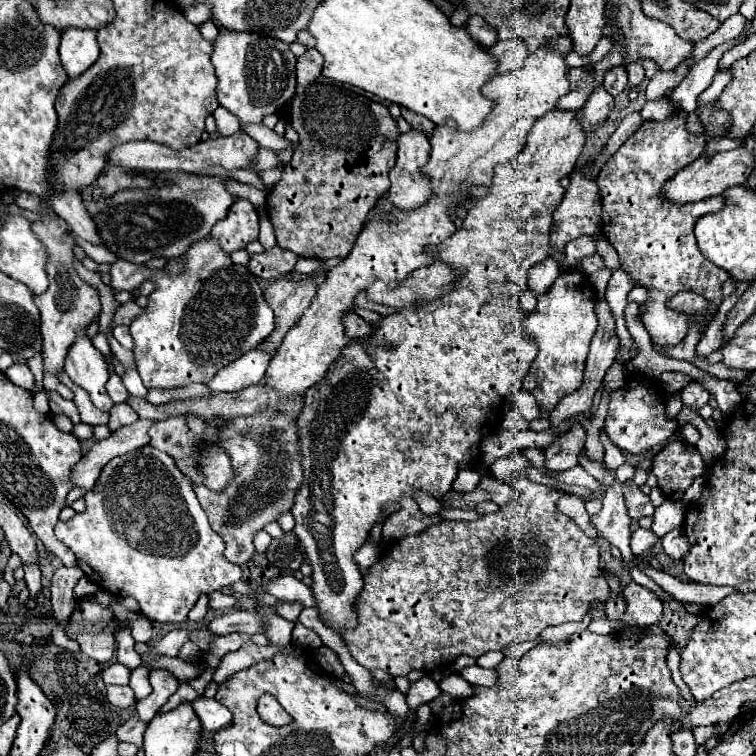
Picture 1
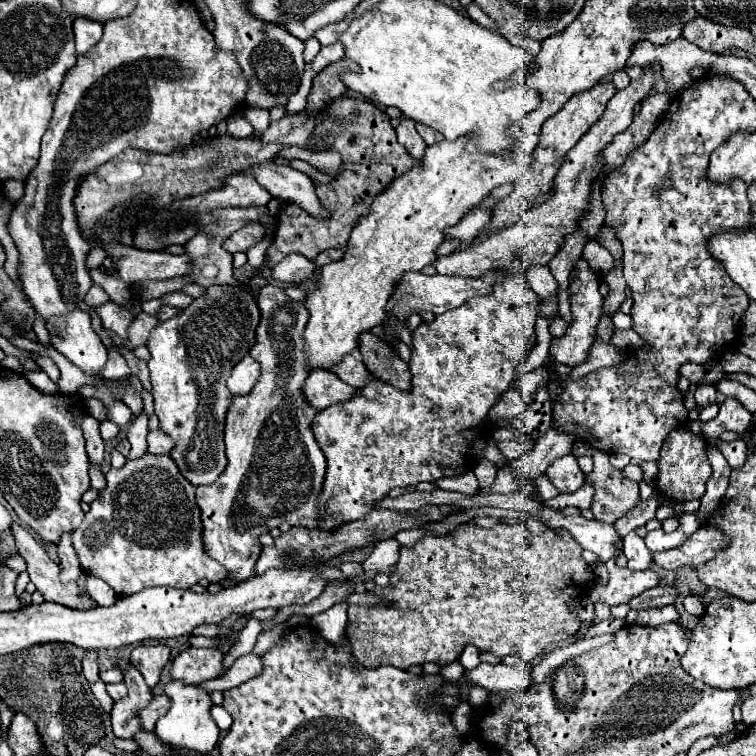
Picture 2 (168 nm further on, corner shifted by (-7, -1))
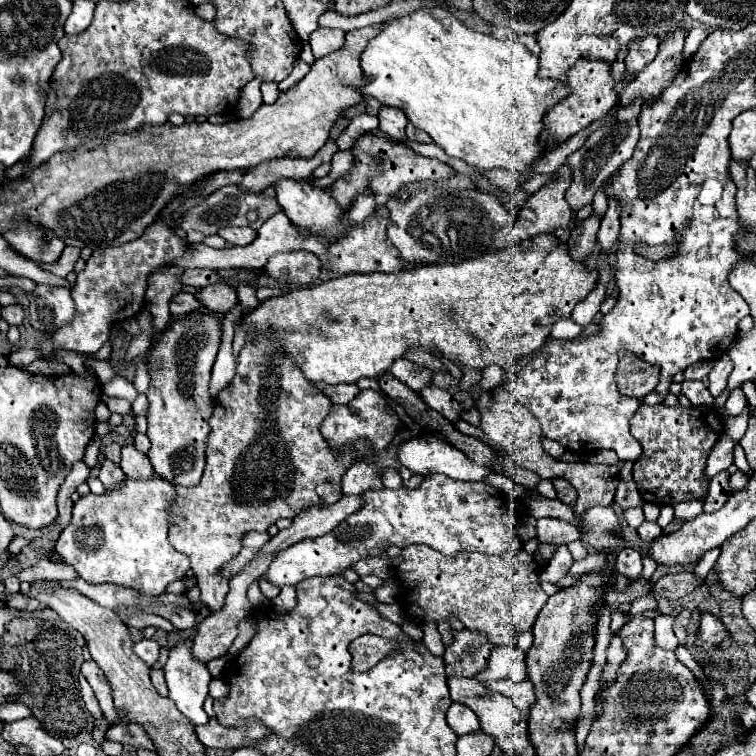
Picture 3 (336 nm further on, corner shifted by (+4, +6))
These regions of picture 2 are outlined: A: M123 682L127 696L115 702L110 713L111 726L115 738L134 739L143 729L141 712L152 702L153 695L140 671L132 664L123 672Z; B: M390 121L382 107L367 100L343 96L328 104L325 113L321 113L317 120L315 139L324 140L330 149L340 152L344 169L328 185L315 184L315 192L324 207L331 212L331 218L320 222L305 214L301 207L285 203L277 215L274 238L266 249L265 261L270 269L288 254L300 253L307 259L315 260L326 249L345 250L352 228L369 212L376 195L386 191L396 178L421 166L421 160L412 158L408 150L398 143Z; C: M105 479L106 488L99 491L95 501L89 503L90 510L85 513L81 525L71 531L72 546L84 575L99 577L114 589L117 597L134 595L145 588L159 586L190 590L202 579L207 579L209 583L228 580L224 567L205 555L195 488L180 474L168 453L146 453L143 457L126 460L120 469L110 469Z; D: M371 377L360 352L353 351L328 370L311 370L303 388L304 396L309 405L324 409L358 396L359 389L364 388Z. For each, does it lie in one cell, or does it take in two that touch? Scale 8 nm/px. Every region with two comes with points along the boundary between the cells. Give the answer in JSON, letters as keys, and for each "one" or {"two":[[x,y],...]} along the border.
{"A":"one","B":"one","C":"one","D":{"two":[[328,370],[333,372],[343,382],[358,389]]}}

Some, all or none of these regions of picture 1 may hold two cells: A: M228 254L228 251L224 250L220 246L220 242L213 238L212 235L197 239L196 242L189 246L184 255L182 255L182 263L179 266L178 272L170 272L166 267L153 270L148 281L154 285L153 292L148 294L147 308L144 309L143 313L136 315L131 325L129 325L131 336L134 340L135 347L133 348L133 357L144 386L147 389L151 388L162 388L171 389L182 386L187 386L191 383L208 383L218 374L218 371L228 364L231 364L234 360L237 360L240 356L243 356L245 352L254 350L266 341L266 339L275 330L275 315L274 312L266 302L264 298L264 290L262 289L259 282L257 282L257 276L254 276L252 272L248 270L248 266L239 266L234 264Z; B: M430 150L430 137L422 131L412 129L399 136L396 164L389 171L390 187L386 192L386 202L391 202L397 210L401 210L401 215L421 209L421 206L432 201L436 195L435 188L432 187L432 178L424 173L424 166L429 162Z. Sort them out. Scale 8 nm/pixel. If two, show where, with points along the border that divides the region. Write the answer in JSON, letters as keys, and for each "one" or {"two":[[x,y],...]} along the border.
{"A":"one","B":"one"}

